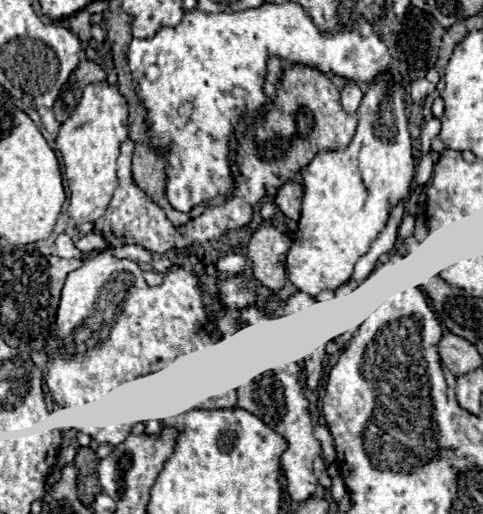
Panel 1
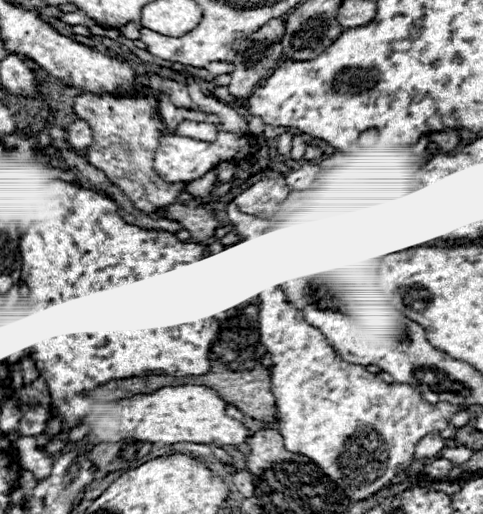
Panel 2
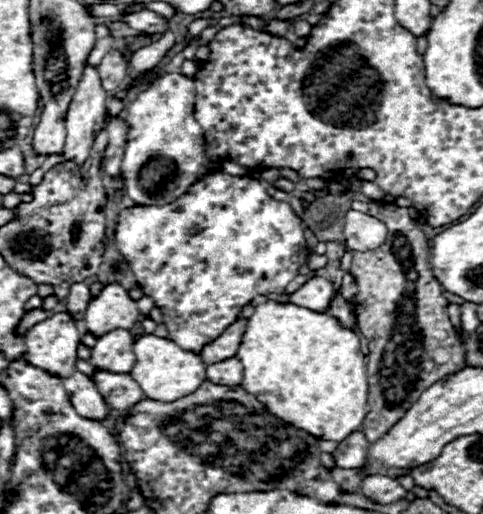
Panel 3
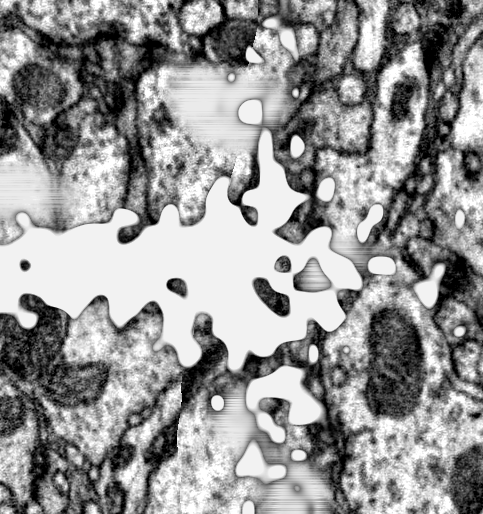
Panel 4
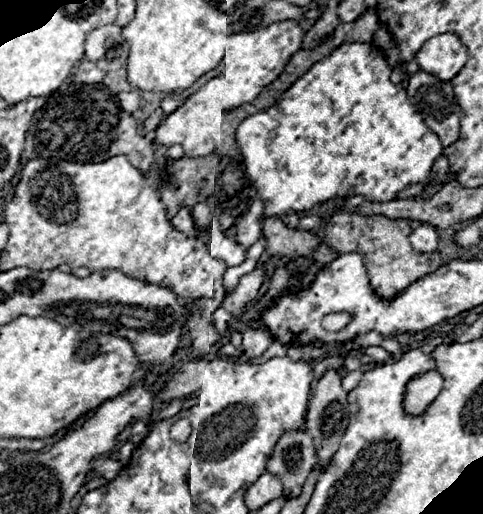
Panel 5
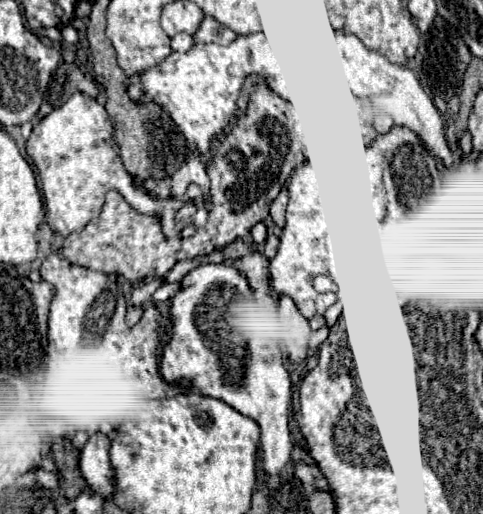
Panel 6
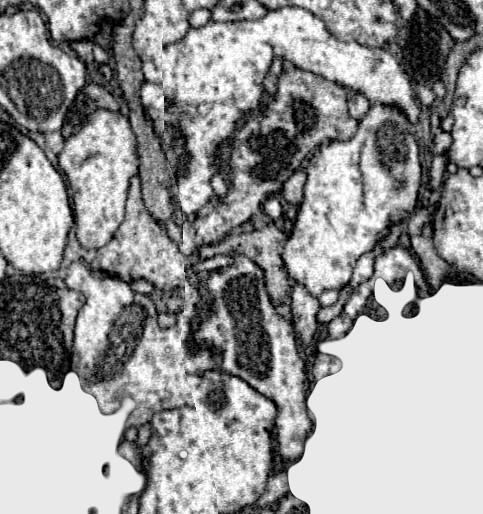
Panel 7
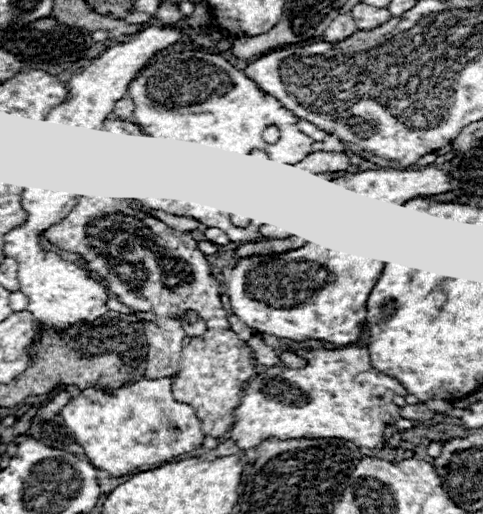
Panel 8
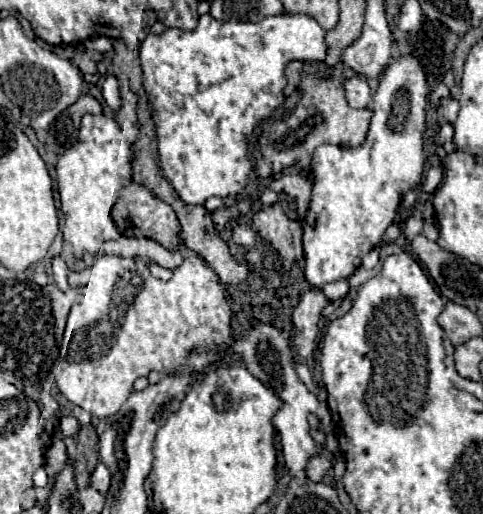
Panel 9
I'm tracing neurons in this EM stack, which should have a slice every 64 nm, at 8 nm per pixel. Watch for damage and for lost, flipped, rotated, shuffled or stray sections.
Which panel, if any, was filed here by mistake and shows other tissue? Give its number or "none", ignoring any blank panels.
3

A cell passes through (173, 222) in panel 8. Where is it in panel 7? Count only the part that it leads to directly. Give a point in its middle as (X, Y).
(293, 191)

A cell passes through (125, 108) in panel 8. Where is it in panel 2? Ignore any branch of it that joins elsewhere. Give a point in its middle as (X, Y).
(80, 135)

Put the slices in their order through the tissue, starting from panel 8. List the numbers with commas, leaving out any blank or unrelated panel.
8, 6, 7, 1, 9, 4, 5, 2

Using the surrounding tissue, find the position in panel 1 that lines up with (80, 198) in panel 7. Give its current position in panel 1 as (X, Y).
(76, 177)

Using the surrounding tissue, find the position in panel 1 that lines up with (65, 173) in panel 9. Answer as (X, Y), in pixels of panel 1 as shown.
(68, 150)

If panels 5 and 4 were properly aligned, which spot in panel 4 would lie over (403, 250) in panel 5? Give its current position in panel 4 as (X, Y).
(344, 112)

